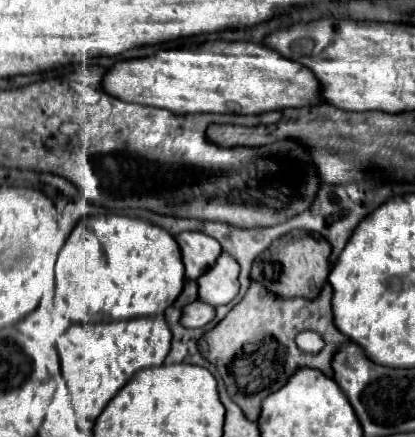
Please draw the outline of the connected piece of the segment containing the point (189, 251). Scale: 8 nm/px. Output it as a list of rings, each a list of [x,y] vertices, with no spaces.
[[[181,232],[175,236],[177,244],[181,246],[185,276],[189,280],[197,280],[205,274],[221,254],[221,244],[201,232]]]

